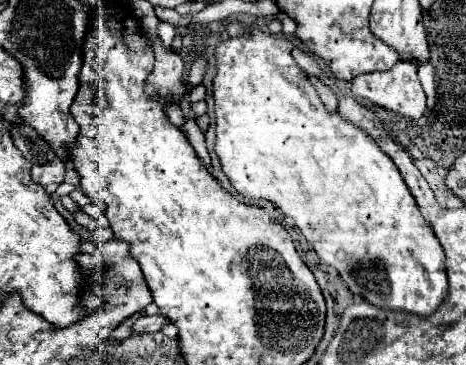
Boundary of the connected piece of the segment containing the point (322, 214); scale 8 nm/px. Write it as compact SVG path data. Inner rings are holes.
M247 28L247 34L241 34L235 38L225 38L225 40L217 42L217 46L215 46L217 74L213 78L213 100L215 100L215 126L217 126L215 152L219 156L221 170L225 172L231 186L239 194L249 196L249 198L271 200L275 206L281 208L281 212L285 216L293 218L297 228L303 232L305 240L319 254L319 258L325 264L335 266L339 270L341 278L347 282L347 286L353 294L359 294L367 302L371 302L379 308L385 308L385 310L405 310L405 312L429 316L441 304L441 300L447 296L445 254L443 254L439 240L435 238L431 226L421 216L421 210L419 210L413 194L409 192L401 172L397 172L397 168L393 168L393 160L389 160L389 156L385 156L385 152L381 152L381 148L377 148L377 142L371 136L365 136L365 132L361 132L357 126L349 124L349 120L345 120L337 112L327 110L327 106L321 102L315 86L311 84L309 76L293 60L293 56L291 56L293 48L295 48L293 40L289 40L281 34L271 34L267 30L259 30L259 28Z

